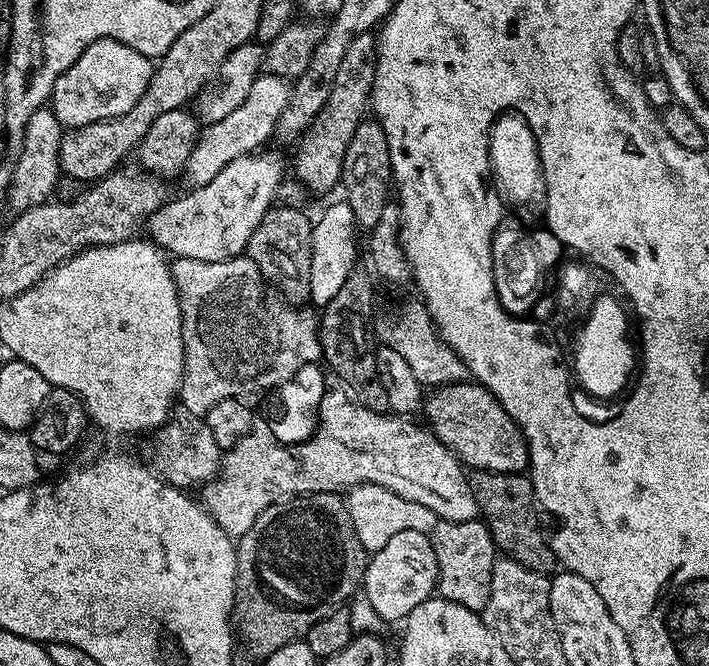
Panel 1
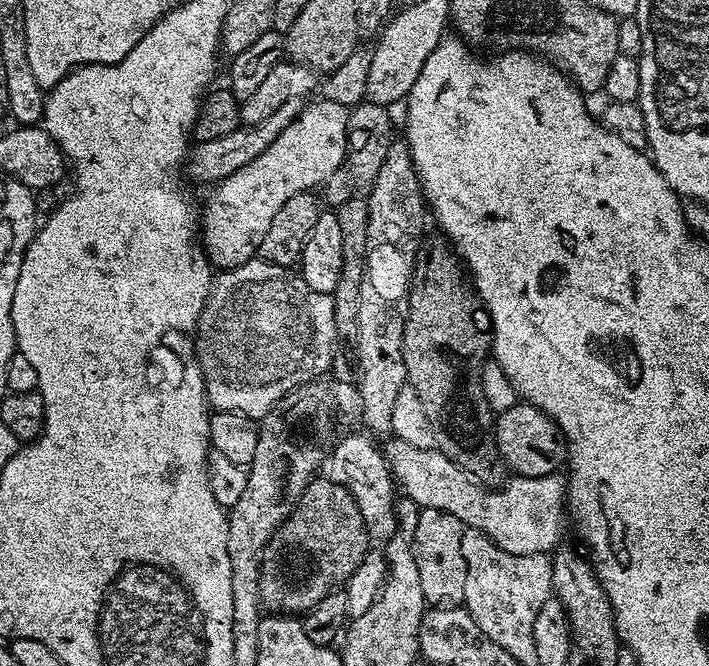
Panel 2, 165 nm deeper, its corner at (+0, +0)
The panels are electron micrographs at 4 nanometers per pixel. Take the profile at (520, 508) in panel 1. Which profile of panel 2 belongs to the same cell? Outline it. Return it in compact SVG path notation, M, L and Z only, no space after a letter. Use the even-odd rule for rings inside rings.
M435 235L423 237L412 262L412 284L408 288L408 313L402 338L406 384L418 394L430 426L434 426L438 451L485 488L498 488L505 483L506 465L494 439L494 413L486 402L480 381L484 361L492 351L492 319L482 307L456 249L443 235Z

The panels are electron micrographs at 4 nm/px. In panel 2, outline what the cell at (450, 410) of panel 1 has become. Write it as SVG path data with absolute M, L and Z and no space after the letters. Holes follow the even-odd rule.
M518 402L495 417L494 439L505 465L517 476L550 476L565 467L566 441L563 432L546 413L527 402Z

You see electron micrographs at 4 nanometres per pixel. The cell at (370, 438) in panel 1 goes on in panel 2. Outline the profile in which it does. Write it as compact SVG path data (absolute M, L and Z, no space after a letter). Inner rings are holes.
M395 438L389 439L389 441L388 448L386 447L388 467L402 492L402 487L404 487L403 495L407 499L413 500L420 508L446 510L446 514L454 514L454 518L458 518L469 529L490 538L492 543L510 554L519 556L548 554L561 543L560 535L564 532L564 520L566 524L566 484L559 475L513 475L501 487L485 488L483 484L473 480L467 472L462 471L457 464L450 462L450 458L443 456L436 448L415 448L408 442L402 442Z

